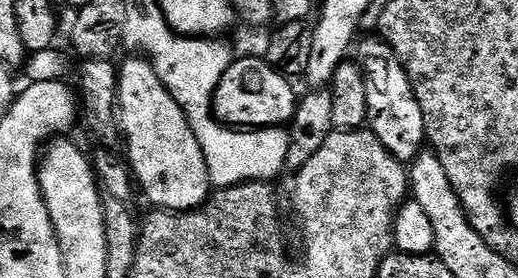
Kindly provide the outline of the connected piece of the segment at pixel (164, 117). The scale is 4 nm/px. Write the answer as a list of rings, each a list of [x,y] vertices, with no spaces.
[[[128,57],[123,64],[119,64],[120,72],[120,129],[123,142],[128,143],[126,158],[132,168],[135,182],[142,195],[145,195],[156,209],[170,212],[195,211],[204,206],[210,198],[210,180],[206,157],[198,145],[198,137],[188,124],[188,118],[178,101],[162,85],[158,73],[154,69],[152,60],[147,57]]]

